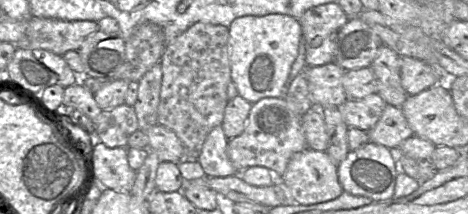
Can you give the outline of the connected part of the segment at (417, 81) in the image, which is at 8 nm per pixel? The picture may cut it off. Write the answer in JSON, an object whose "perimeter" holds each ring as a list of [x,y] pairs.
{"perimeter":[[[400,56],[401,85],[409,96],[437,85],[432,66],[420,59]]]}

